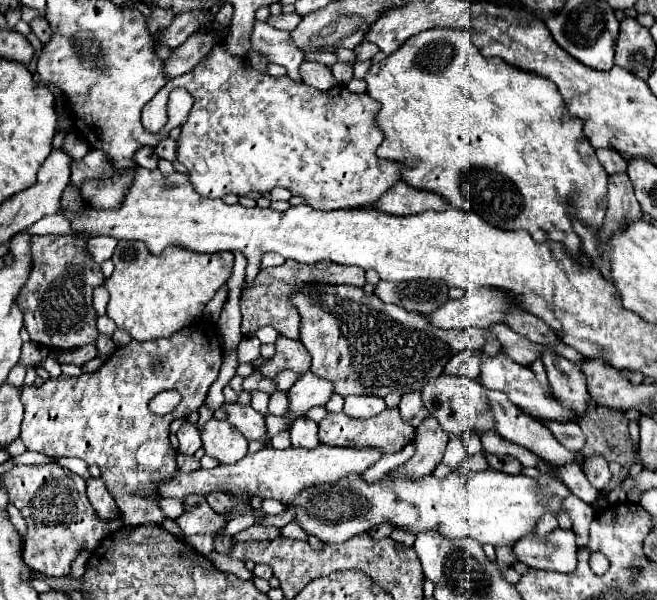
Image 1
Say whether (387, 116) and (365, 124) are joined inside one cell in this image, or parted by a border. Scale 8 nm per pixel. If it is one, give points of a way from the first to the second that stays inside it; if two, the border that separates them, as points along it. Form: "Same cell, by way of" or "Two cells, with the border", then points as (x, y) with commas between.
Two cells, with the border (368, 94), (376, 103), (380, 104), (380, 110), (376, 113), (375, 120), (376, 127), (380, 128), (384, 138), (377, 150)

